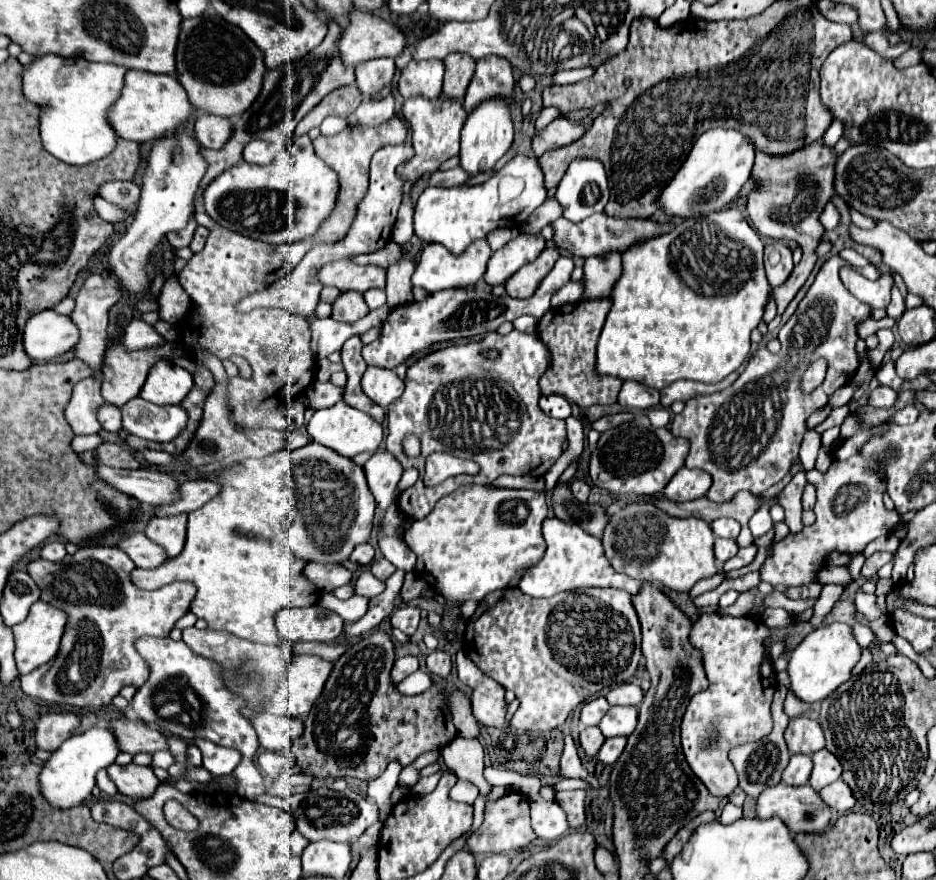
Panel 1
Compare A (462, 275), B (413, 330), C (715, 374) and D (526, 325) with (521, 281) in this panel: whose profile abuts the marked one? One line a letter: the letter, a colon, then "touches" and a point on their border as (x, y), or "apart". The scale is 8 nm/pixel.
A: apart
B: touches (538, 285)
C: apart
D: apart

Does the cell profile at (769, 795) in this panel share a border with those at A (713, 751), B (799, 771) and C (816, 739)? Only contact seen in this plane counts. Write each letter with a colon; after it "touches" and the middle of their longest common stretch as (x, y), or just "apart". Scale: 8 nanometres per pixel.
A: apart
B: touches (793, 785)
C: apart

